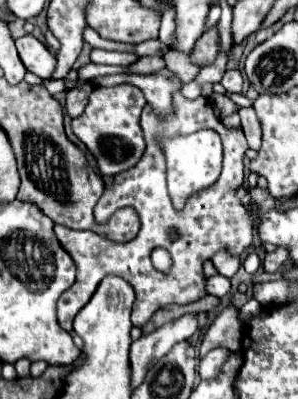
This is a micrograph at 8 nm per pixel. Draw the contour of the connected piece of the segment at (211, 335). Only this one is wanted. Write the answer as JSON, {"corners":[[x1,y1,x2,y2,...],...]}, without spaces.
{"corners":[[227,305,207,329,201,343,201,357,205,357,215,347,225,347,229,351,237,351,241,347,243,325,239,319,239,309,235,305]]}

